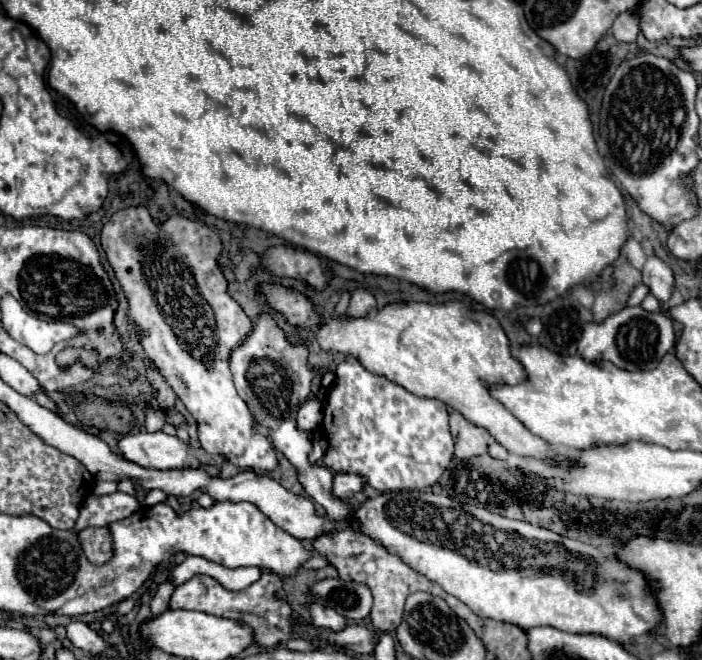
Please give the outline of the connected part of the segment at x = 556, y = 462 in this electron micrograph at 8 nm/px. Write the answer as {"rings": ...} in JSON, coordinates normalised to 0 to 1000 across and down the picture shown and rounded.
{"rings":[[[376,430],[373,442],[382,448],[382,461],[402,473],[413,491],[453,494],[450,515],[459,530],[499,536],[527,564],[550,570],[581,594],[635,609],[670,642],[692,648],[726,688],[761,694],[795,709],[818,703],[815,694],[795,685],[778,667],[761,661],[726,621],[718,618],[718,612],[698,600],[698,588],[704,585],[735,585],[752,573],[746,555],[729,539],[724,509],[701,476],[675,473],[655,455],[632,461],[581,458],[547,464],[530,482],[470,482],[464,488],[450,476],[442,455],[422,439]]]}

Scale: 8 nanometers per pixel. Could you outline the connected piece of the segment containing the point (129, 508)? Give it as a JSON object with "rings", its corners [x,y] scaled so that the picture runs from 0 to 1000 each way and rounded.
{"rings":[[[162,745],[154,752],[128,752],[117,764],[114,785],[105,800],[120,803],[125,797],[154,797],[160,791],[182,785],[197,770],[197,758],[177,745]]]}

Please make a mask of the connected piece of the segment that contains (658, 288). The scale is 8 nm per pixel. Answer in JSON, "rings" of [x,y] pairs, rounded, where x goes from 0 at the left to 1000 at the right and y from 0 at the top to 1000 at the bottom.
{"rings":[[[926,388],[915,406],[915,427],[926,436],[926,445],[932,445],[940,458],[954,455],[960,439],[960,415],[946,394]]]}

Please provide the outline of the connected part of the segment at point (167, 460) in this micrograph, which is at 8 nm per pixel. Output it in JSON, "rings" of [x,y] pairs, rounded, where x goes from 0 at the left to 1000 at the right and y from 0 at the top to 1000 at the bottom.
{"rings":[[[191,655],[171,664],[168,685],[205,709],[259,712],[268,691],[268,673],[234,655]]]}

